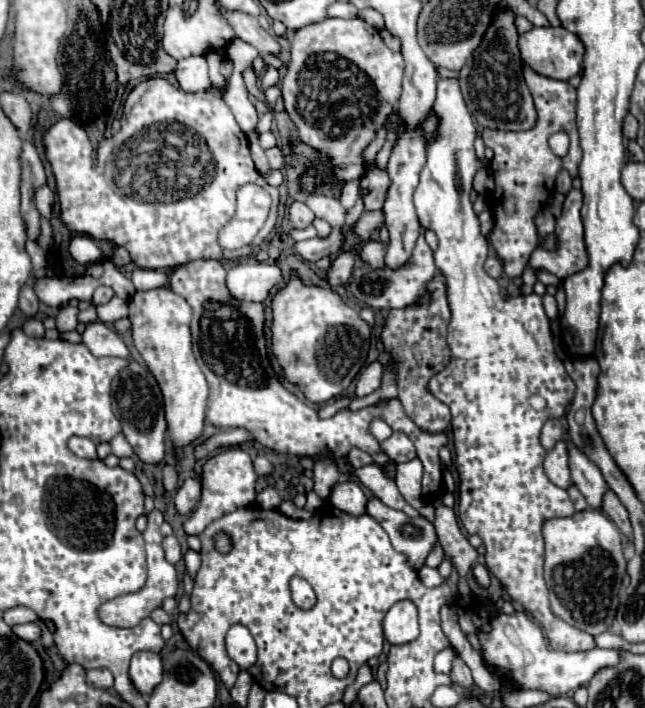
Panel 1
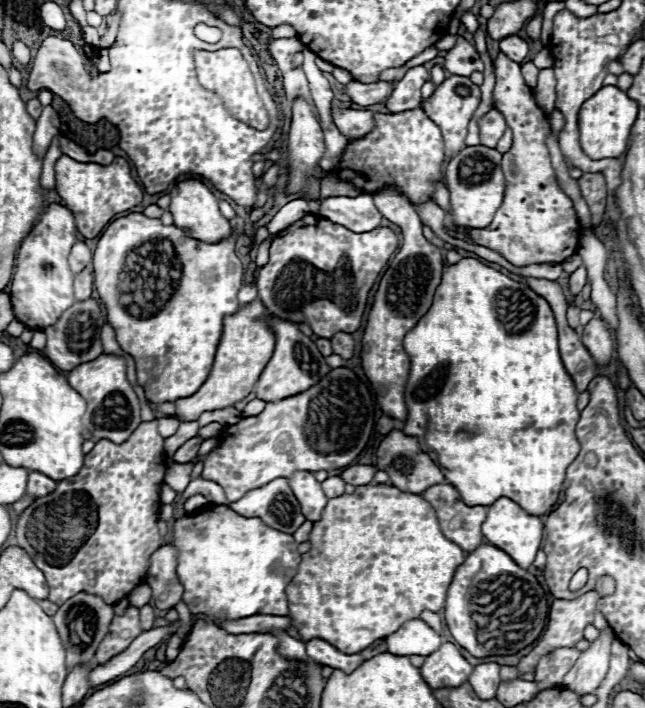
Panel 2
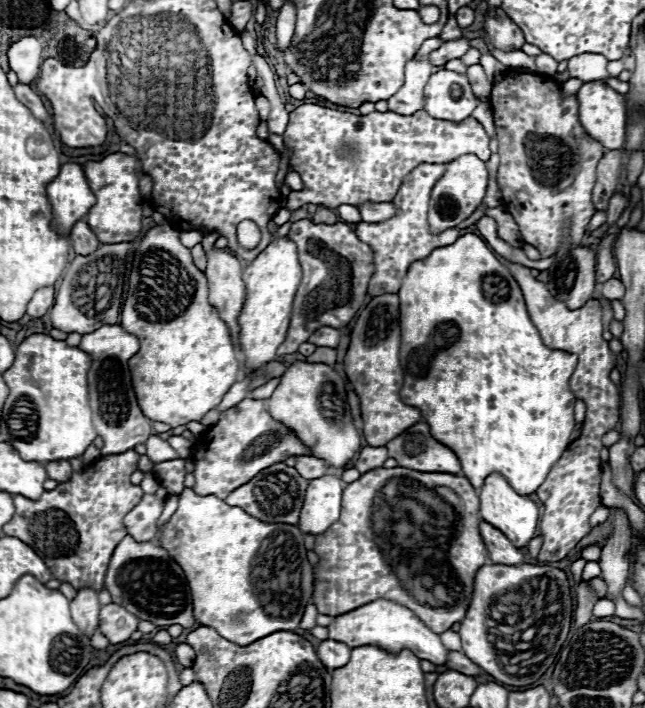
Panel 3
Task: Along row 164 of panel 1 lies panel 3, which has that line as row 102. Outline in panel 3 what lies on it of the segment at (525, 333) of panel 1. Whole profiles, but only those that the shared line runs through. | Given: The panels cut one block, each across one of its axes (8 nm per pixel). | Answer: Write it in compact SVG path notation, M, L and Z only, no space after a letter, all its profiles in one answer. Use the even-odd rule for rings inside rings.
M438 70L430 76L424 100L424 110L440 120L466 120L480 102L472 94L468 78L450 70Z

